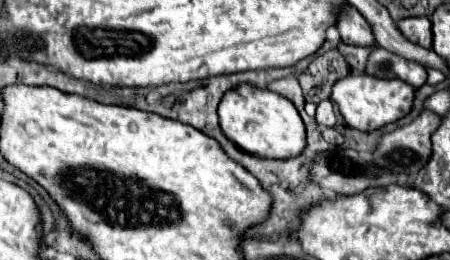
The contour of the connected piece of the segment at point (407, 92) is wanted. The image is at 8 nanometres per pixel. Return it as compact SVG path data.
M350 73L342 81L338 81L338 85L332 89L330 99L338 105L348 127L358 131L374 131L388 123L396 123L398 119L410 113L414 101L414 89L400 79L374 79L364 73L360 75Z

